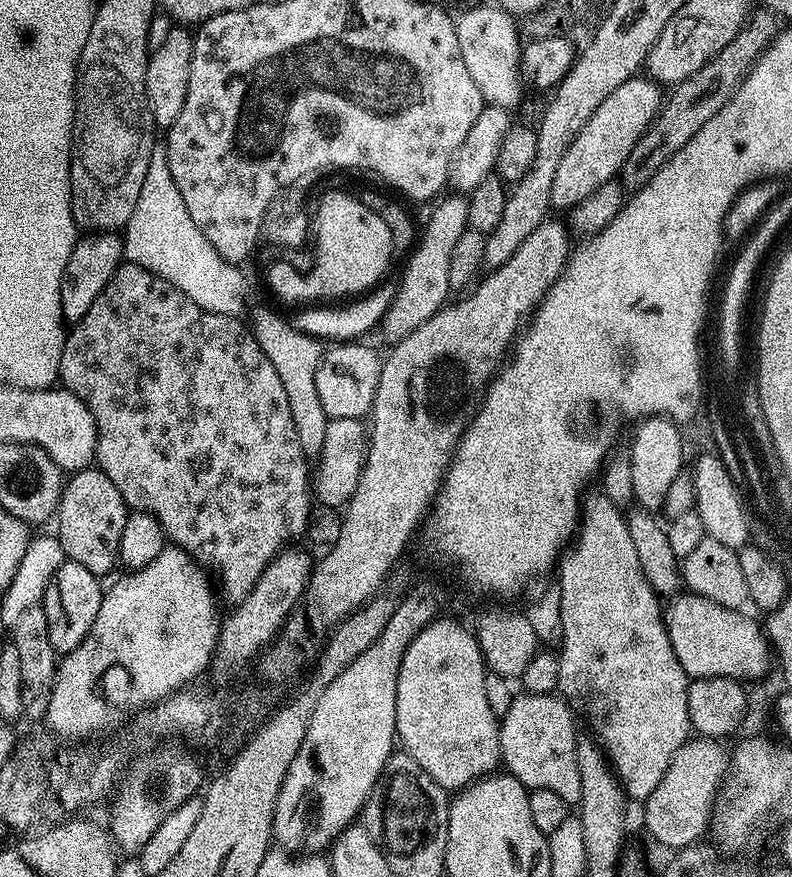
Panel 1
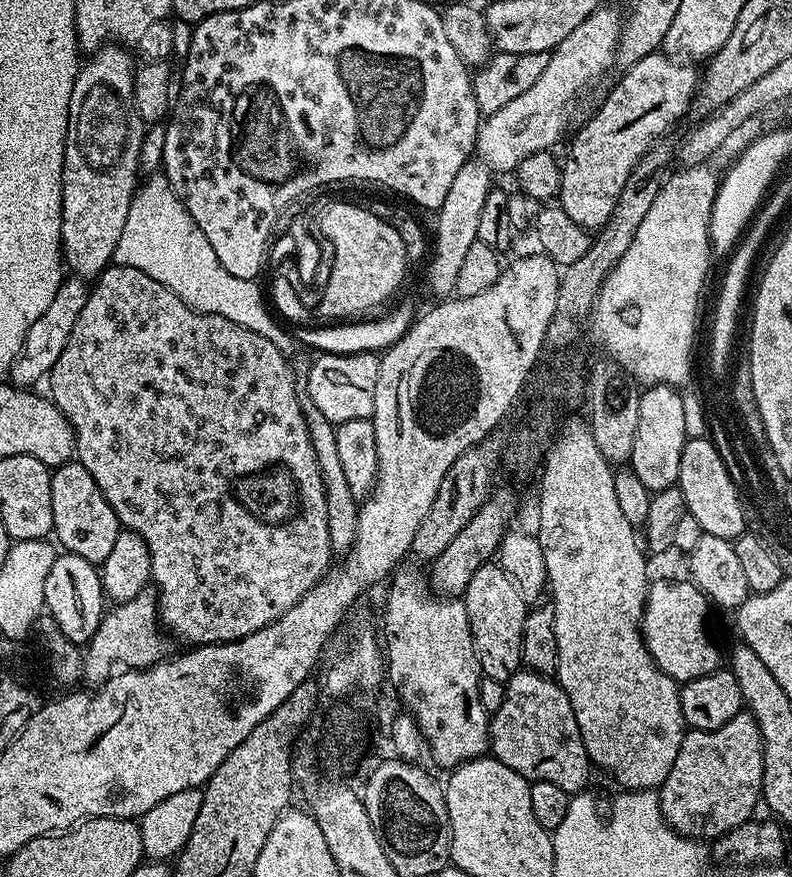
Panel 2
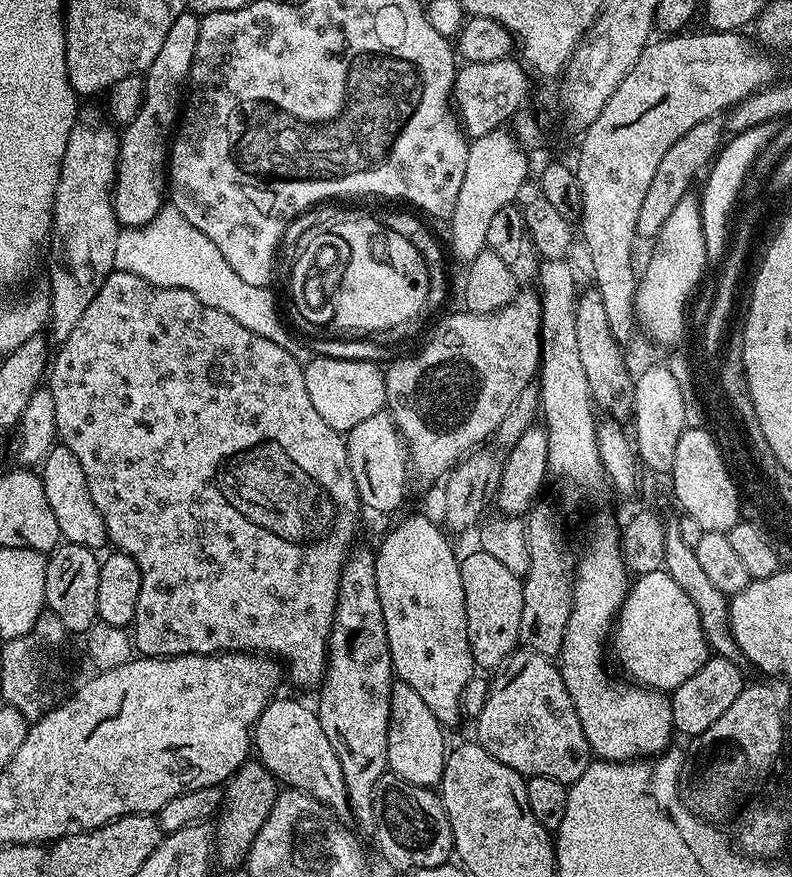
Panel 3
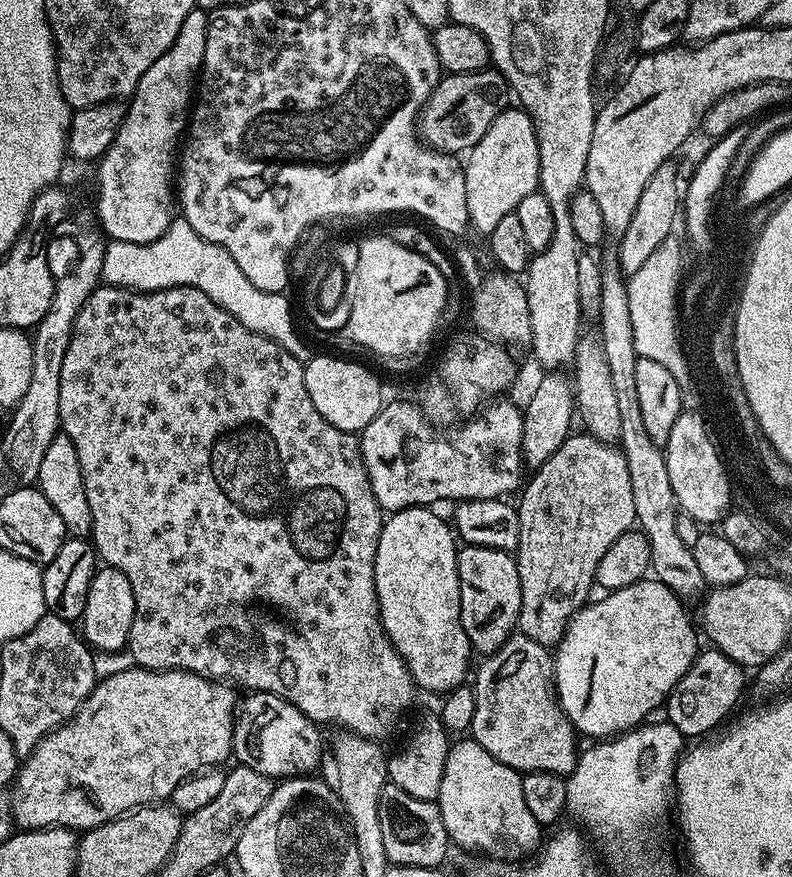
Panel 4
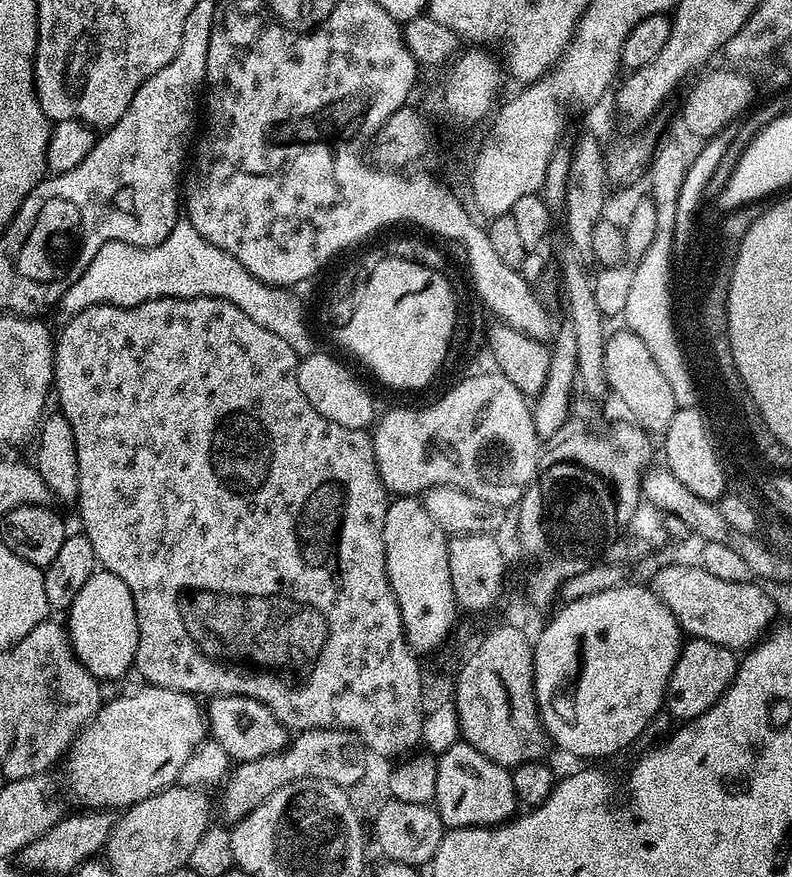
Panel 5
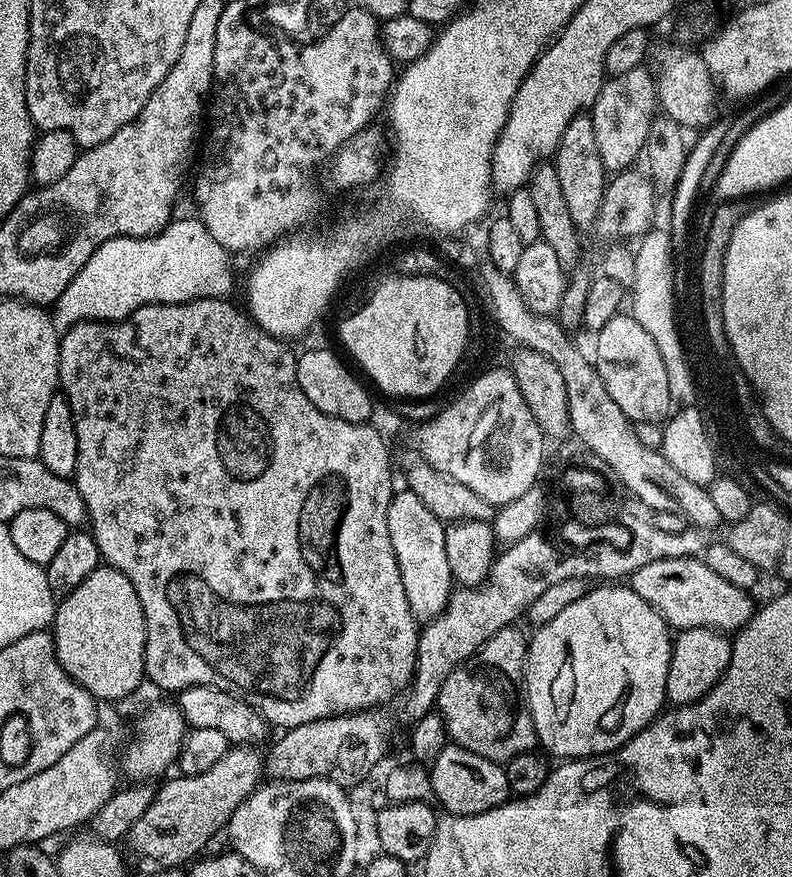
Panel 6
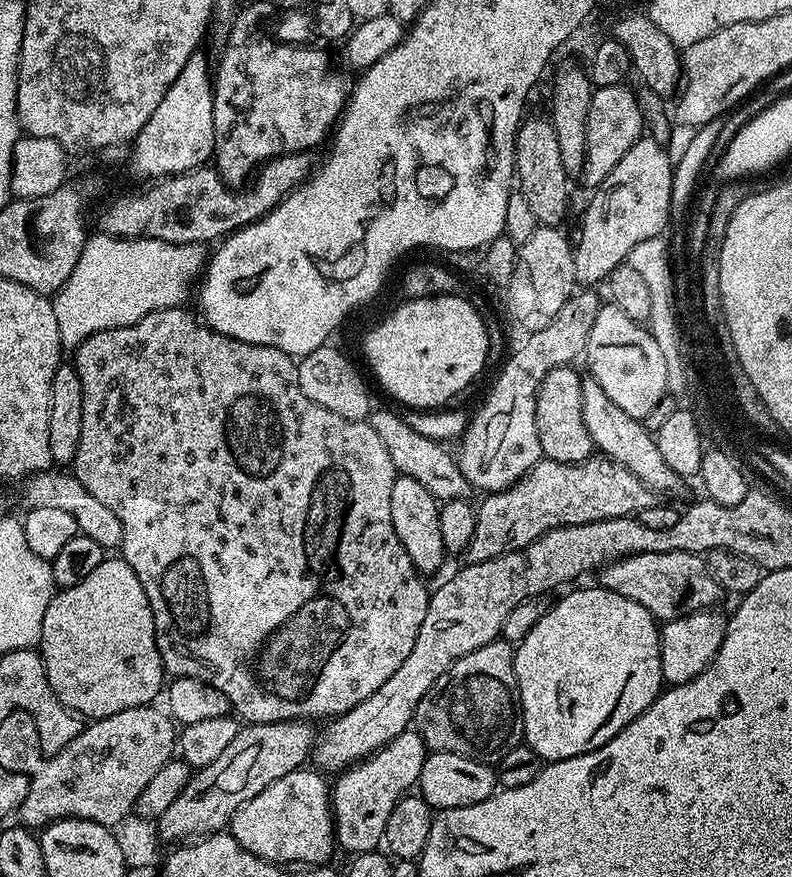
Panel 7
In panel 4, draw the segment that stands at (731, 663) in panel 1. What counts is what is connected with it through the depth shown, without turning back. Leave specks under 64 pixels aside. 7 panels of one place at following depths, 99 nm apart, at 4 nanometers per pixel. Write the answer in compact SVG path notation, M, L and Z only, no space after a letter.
M645 578L636 584L631 584L625 588L618 588L604 594L604 597L595 604L589 602L581 608L580 613L568 624L568 629L564 631L564 637L554 648L554 679L556 682L556 696L560 700L560 709L566 714L566 718L576 729L581 737L593 736L591 739L596 742L605 738L615 738L621 732L631 732L634 728L639 728L641 724L649 719L648 716L656 707L665 703L666 697L674 690L674 686L690 670L690 666L696 660L698 647L696 648L696 632L692 629L692 620L688 617L688 612L684 609L685 601L676 596L667 588L661 580L655 578Z

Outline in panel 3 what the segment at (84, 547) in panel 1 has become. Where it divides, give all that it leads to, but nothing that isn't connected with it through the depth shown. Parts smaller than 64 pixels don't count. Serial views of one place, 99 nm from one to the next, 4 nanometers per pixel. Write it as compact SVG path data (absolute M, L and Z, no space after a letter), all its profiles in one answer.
M53 446L39 473L46 490L46 502L50 502L50 510L54 510L61 537L69 544L93 550L105 547L108 544L106 522L102 522L102 514L98 514L98 506L94 506L94 498L90 498L90 486L86 486L86 474L82 474L78 458L74 458L74 454L70 454L66 447Z

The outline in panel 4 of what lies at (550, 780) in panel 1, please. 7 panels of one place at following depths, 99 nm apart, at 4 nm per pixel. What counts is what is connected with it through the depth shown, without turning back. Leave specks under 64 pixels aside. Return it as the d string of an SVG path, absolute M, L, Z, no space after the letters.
M520 634L508 641L503 656L500 676L475 685L476 705L470 729L471 739L477 740L486 754L498 758L498 762L510 766L515 772L553 772L567 777L576 768L578 733L560 709L560 700L556 696L553 653L545 645Z

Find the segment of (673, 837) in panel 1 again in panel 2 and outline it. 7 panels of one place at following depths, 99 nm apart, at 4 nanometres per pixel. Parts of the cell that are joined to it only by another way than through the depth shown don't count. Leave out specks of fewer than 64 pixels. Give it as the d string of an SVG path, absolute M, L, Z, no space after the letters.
M742 710L726 726L709 732L685 731L682 746L678 750L678 758L674 758L674 766L670 766L670 774L666 774L660 793L660 809L665 824L697 842L703 836L709 842L725 836L730 830L748 823L753 819L756 803L759 805L764 790L764 743L758 730L758 722L751 712Z

